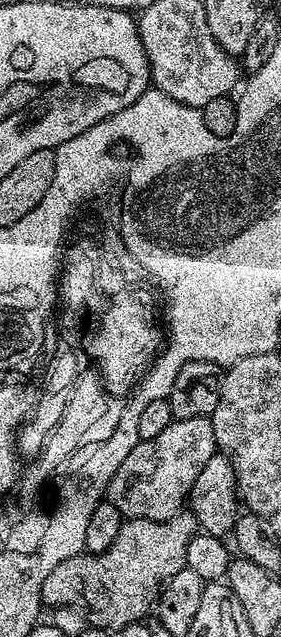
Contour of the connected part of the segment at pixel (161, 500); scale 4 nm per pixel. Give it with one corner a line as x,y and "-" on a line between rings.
208,417
175,419
158,437
142,440
125,457
121,469
113,477
109,501
117,505
124,520
148,519
165,521
184,510
185,500
197,481
197,473
205,469
209,457
217,453
213,425

